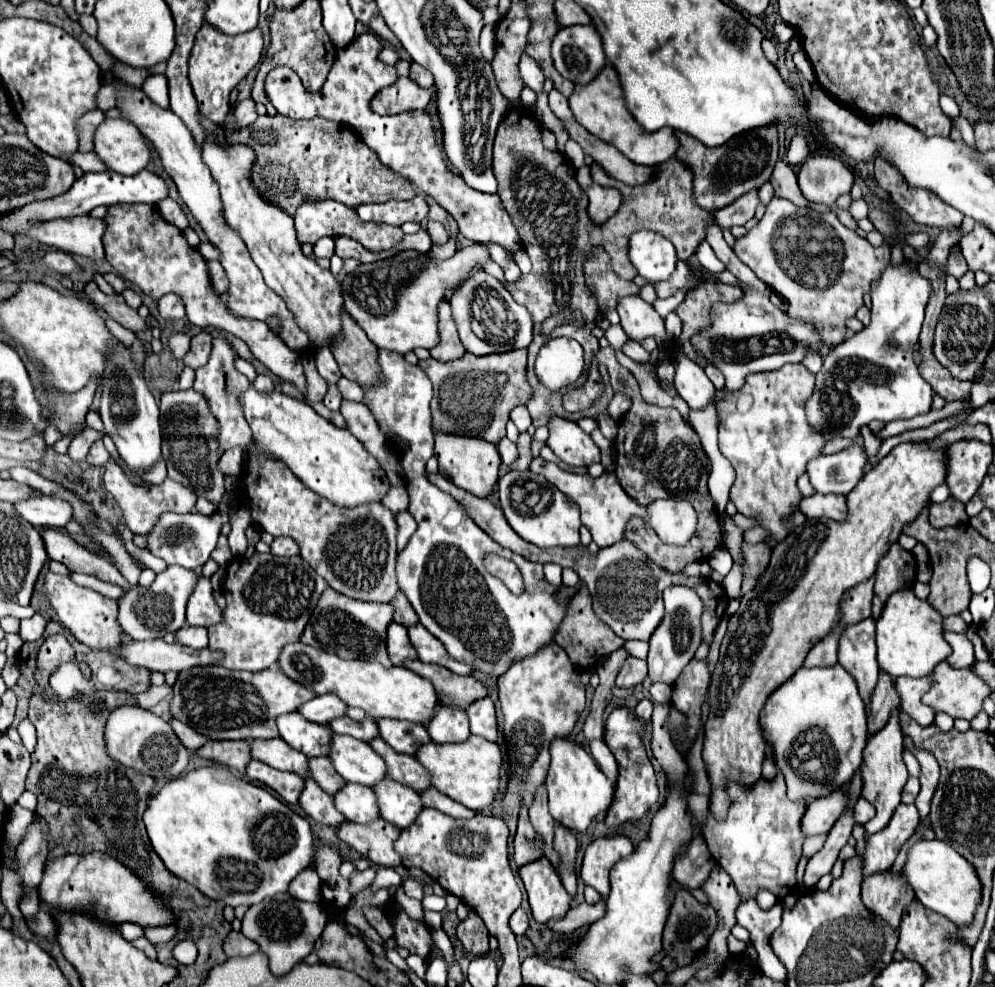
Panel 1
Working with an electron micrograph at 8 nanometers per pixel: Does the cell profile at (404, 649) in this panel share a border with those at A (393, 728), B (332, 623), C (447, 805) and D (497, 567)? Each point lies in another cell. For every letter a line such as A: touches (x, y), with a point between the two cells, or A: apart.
A: apart
B: touches (385, 644)
C: apart
D: apart

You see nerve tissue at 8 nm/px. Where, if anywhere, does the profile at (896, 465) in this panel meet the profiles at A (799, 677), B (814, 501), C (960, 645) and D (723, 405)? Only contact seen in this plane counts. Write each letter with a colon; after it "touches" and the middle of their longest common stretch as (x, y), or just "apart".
A: touches (767, 700)
B: touches (833, 519)
C: apart
D: touches (781, 539)

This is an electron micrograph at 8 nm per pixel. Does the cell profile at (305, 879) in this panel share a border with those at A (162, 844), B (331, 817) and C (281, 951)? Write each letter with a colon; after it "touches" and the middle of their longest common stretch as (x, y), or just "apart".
A: touches (297, 875)
B: apart
C: touches (302, 900)

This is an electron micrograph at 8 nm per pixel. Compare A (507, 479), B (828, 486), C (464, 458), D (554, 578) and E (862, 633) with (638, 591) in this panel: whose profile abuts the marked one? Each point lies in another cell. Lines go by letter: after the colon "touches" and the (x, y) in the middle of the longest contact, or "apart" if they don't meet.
A: touches (526, 540)
B: apart
C: touches (459, 486)
D: touches (554, 563)
E: apart

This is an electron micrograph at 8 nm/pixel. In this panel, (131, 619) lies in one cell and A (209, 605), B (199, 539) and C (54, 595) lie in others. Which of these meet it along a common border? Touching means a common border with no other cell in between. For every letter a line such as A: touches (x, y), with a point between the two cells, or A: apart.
A: touches (188, 598)
B: touches (182, 566)
C: touches (117, 621)

